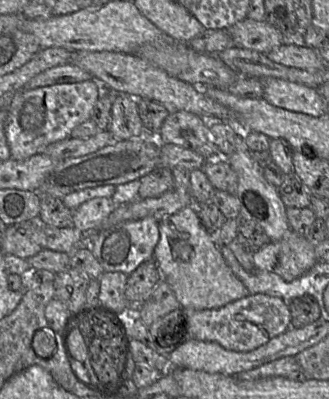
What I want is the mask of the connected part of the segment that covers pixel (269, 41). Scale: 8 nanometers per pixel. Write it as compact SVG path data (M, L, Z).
M245 18L227 29L233 45L267 54L282 45L284 34L267 21Z

